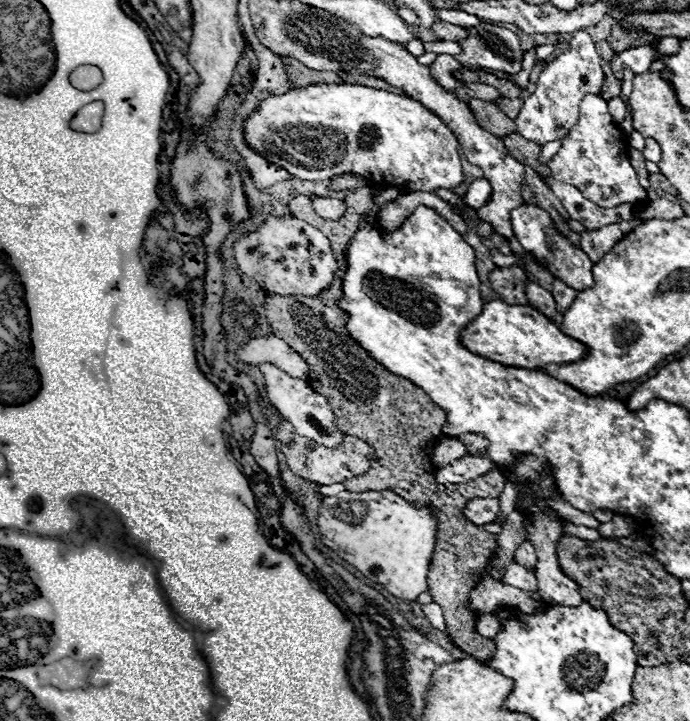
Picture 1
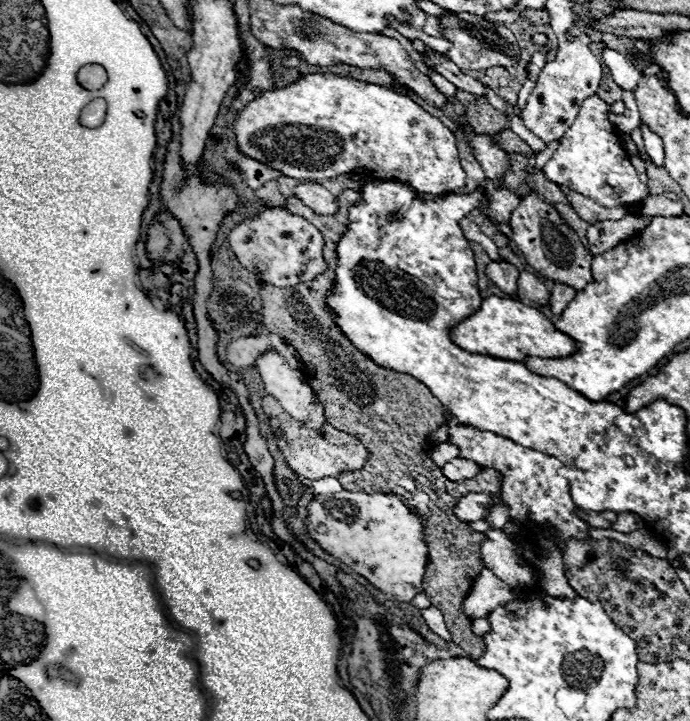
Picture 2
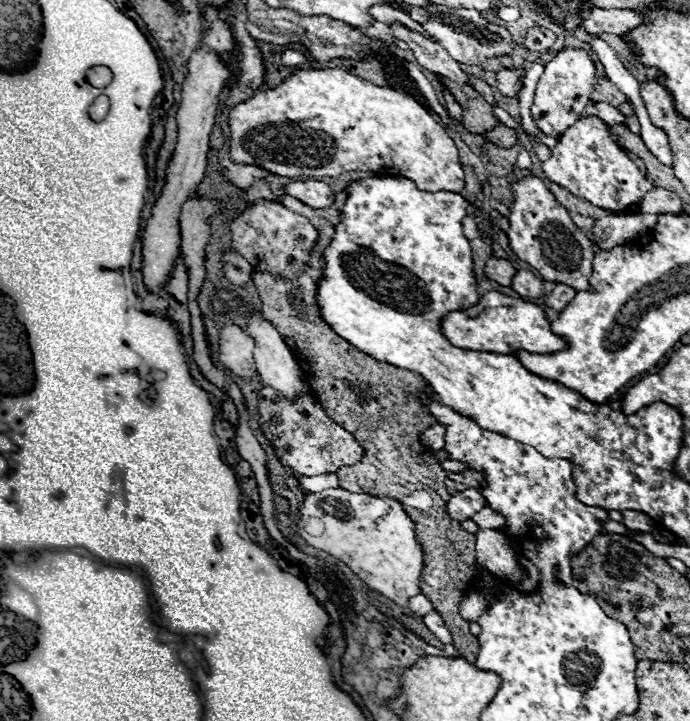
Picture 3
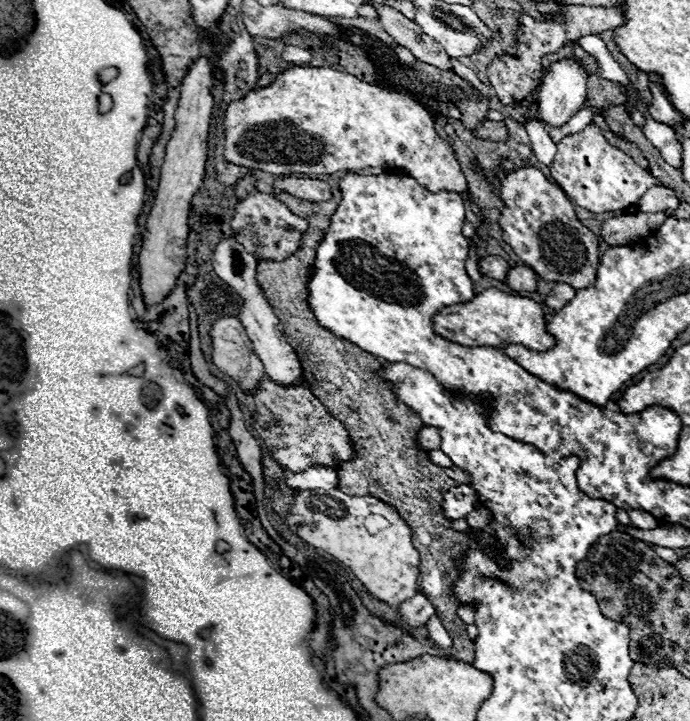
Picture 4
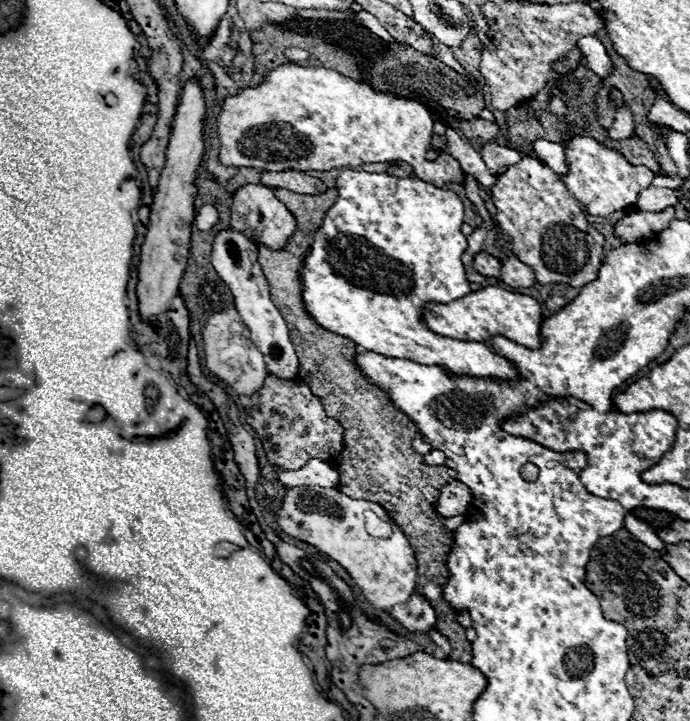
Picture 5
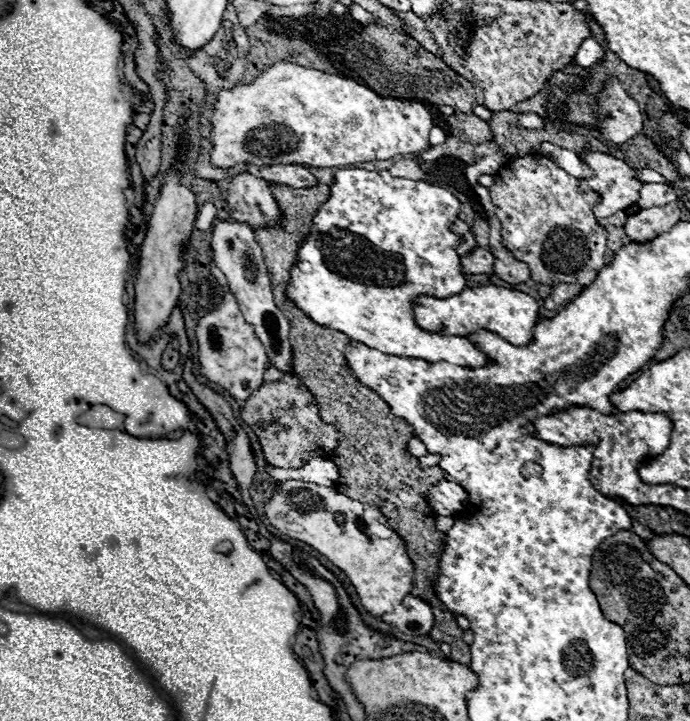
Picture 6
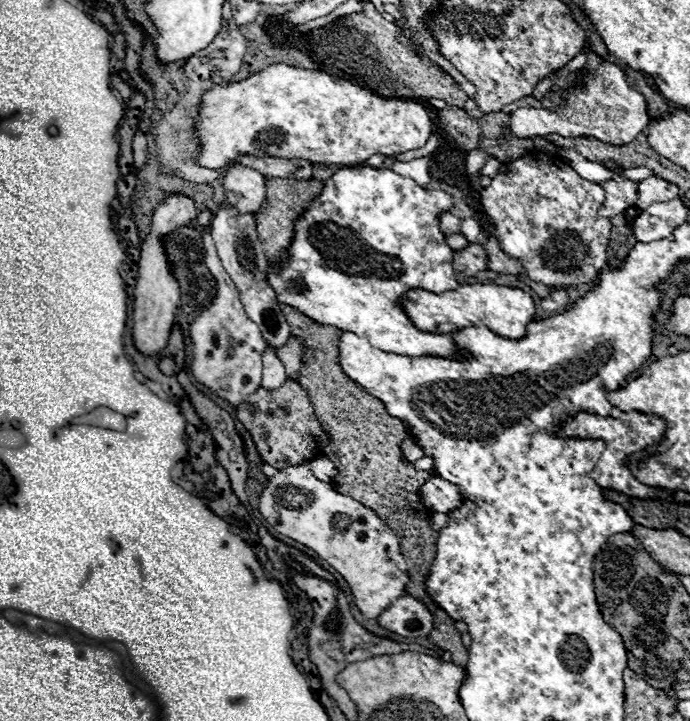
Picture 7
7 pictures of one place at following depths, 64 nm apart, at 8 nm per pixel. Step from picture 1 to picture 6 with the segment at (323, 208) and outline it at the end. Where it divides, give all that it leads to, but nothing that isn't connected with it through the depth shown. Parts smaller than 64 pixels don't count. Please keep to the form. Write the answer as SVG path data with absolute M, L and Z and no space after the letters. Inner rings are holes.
M246 164L246 166L254 176L264 178L266 182L288 184L288 186L294 186L294 188L308 188L308 186L318 184L318 180L302 164L266 164L266 166Z

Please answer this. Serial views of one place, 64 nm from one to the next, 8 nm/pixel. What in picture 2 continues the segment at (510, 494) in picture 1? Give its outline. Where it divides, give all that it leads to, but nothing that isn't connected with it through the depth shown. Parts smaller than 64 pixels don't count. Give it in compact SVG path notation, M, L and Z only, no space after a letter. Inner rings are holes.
M494 506L494 508L486 514L486 522L488 522L492 528L502 528L508 520L510 520L510 516L508 516L508 510L506 510L504 506Z

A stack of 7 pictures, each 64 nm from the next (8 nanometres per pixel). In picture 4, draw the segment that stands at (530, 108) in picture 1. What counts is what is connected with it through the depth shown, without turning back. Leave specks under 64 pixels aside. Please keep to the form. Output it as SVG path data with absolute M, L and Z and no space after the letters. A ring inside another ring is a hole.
M564 58L552 64L536 94L540 120L552 128L566 124L586 100L586 72L580 60Z

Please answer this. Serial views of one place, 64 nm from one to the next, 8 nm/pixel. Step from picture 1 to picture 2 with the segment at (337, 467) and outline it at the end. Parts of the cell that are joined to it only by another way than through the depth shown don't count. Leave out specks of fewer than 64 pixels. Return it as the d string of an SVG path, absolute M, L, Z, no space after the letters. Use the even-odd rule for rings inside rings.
M266 394L262 398L262 410L268 416L272 434L276 438L276 444L280 448L280 452L286 458L286 464L298 474L304 476L308 480L316 480L316 478L326 478L326 476L334 476L338 478L338 472L344 470L356 470L362 468L366 458L368 458L368 450L366 446L356 438L350 436L342 430L336 430L334 426L330 426L328 422L324 424L324 436L320 436L318 432L306 428L302 422L294 420L280 404L278 400L274 400L274 396Z

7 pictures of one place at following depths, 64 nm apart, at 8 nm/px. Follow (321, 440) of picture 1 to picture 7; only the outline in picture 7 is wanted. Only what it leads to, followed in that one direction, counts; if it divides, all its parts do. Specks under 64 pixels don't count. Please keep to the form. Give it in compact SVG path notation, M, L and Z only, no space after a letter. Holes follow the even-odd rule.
M224 202L224 204L220 204L220 210L212 216L210 232L212 232L214 244L216 244L218 256L222 260L222 266L228 272L228 276L234 280L234 284L240 292L240 300L246 308L248 318L260 326L260 332L268 346L282 346L290 336L290 326L280 310L280 304L276 302L274 290L266 282L268 262L266 262L264 248L258 240L256 218L252 214L238 214L238 210L234 210L232 204Z

